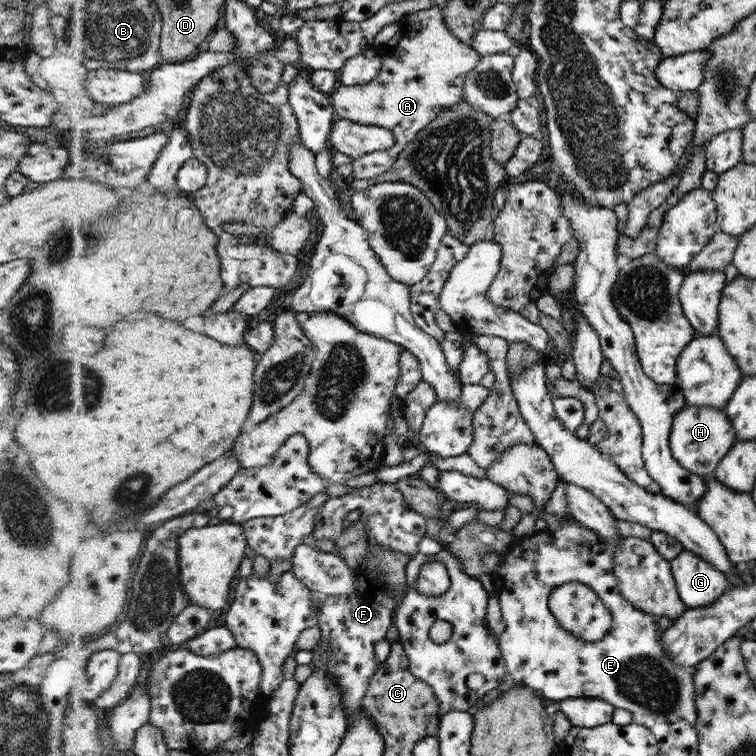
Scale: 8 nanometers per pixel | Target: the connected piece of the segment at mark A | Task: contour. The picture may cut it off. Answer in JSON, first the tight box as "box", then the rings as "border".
{"box":[329,5,480,180],"border":[[[438,5],[426,10],[413,12],[402,18],[397,23],[399,26],[398,33],[391,38],[390,42],[374,46],[374,50],[383,57],[380,72],[375,79],[362,85],[339,85],[333,93],[329,94],[336,119],[350,119],[355,123],[388,129],[395,140],[395,143],[386,150],[369,152],[364,156],[354,158],[352,161],[352,177],[362,180],[374,178],[388,172],[393,168],[399,158],[399,154],[408,145],[414,143],[416,136],[420,132],[424,131],[432,121],[436,120],[440,113],[447,112],[448,109],[451,109],[464,99],[463,86],[465,78],[479,64],[480,55],[472,46],[464,44],[454,34],[450,33],[442,17],[443,8],[442,5]]]}

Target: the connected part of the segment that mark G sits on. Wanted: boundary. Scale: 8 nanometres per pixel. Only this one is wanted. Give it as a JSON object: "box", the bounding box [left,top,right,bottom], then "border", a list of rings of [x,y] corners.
{"box":[670,549,726,608],"border":[[[684,549],[670,561],[679,597],[687,608],[711,605],[726,590],[724,573],[700,555]]]}

